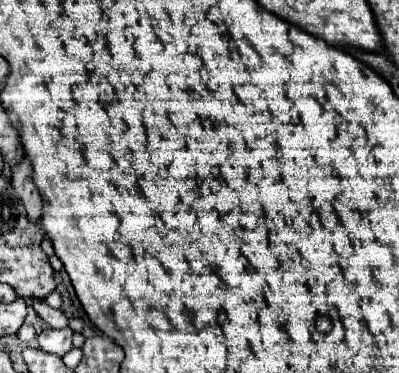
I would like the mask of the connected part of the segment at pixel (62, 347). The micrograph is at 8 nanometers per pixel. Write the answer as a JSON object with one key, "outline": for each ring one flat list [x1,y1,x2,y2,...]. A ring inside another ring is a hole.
{"outline":[[46,328,40,332,38,342,40,342,42,350,64,356,68,350,72,350,72,336,74,336,74,332,70,328,62,328,62,330]]}

